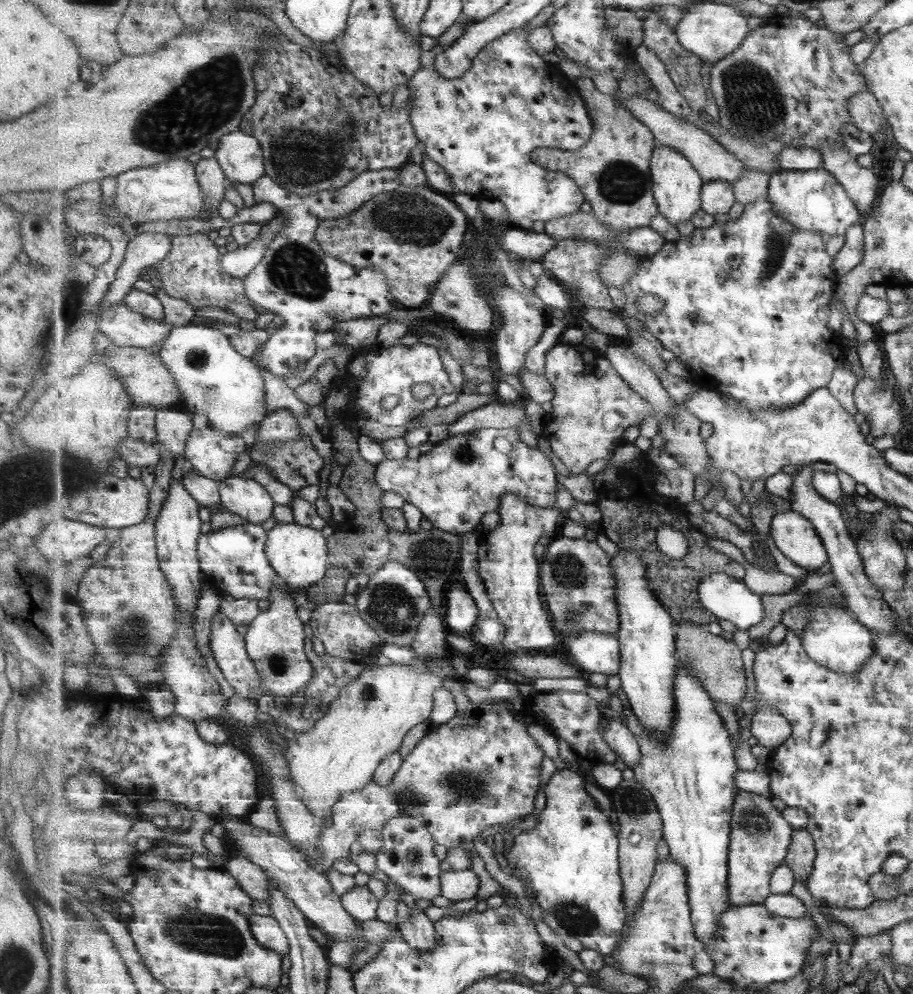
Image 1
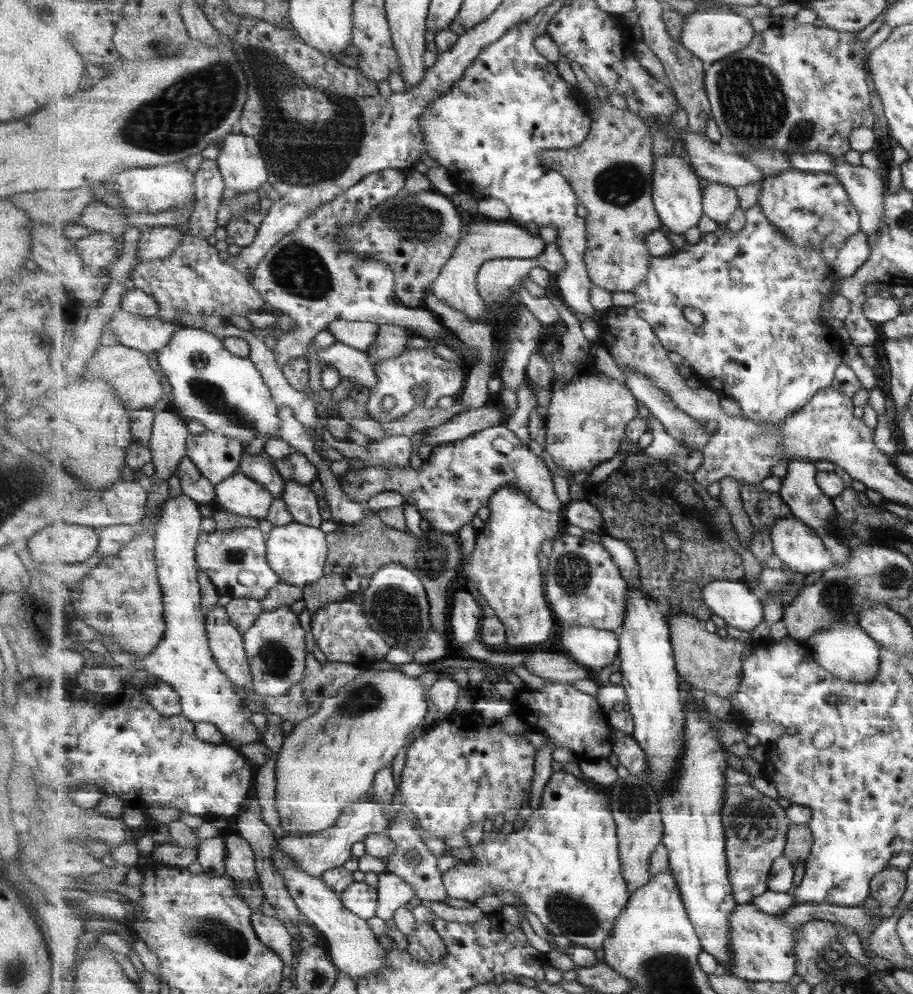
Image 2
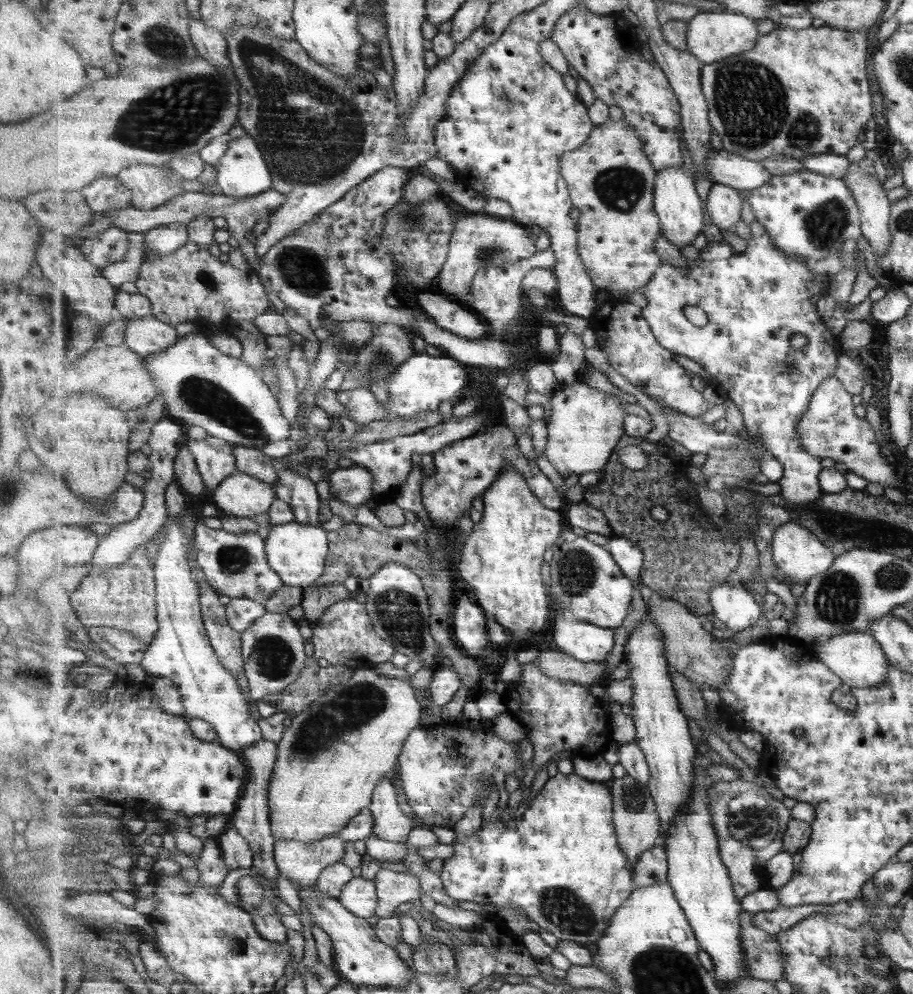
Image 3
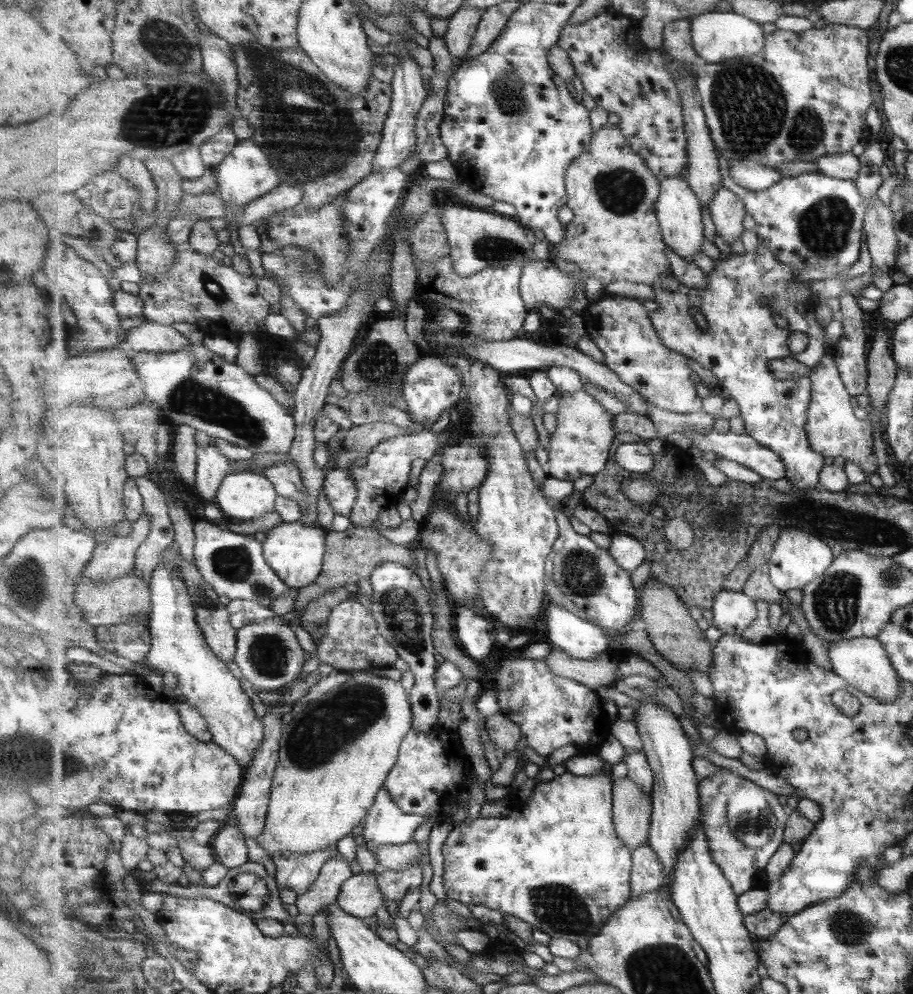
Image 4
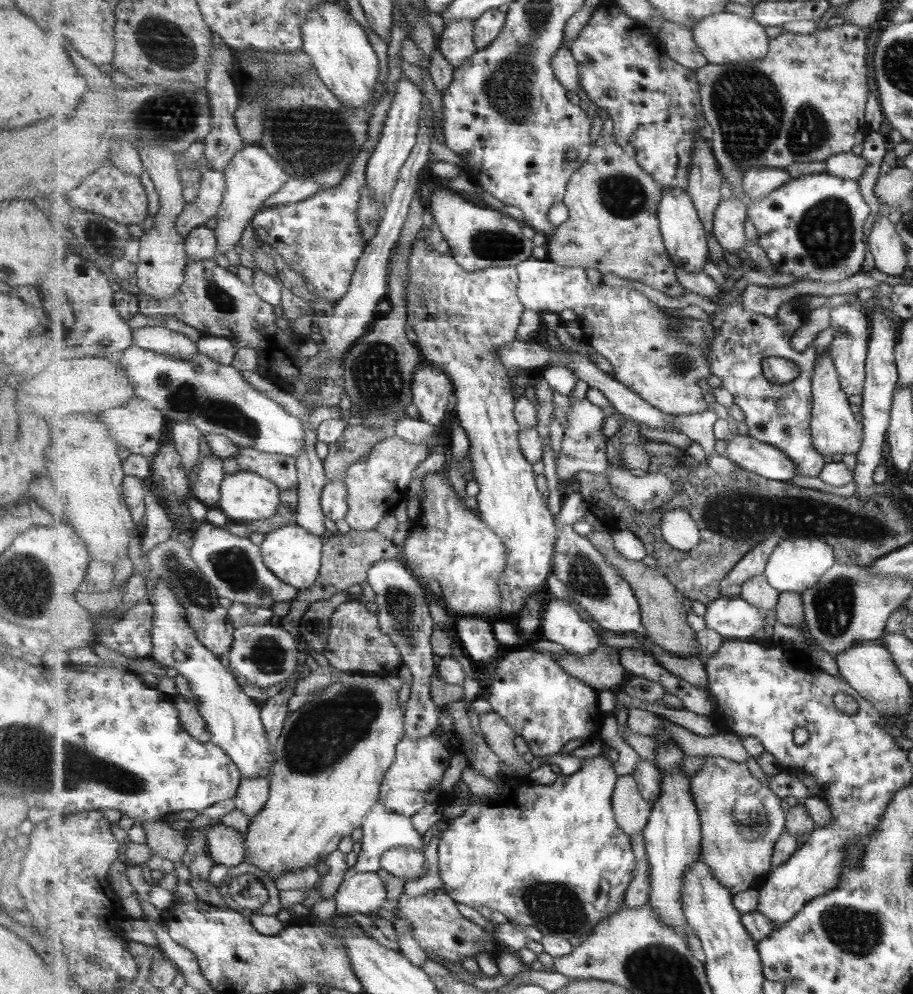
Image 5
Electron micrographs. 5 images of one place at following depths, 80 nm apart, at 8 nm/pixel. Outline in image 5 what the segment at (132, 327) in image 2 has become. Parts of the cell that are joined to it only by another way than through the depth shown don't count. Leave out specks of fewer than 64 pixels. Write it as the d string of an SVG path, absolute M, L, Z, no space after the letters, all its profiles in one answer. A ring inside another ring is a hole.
M149 326L134 329L134 344L153 352L191 361L198 353L198 343L189 340L185 334L168 330L165 327Z

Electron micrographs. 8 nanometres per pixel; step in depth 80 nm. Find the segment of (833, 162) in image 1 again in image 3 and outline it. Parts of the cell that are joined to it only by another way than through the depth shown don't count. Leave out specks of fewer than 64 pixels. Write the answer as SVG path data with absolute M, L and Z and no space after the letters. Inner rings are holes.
M857 164L851 166L846 178L852 188L853 194L857 199L857 206L860 209L860 231L864 234L862 237L868 242L871 247L872 254L877 258L886 252L890 243L889 230L887 230L887 223L889 223L890 203L885 197L885 192L881 189L881 184L876 179L876 175L868 174L864 170L859 170Z

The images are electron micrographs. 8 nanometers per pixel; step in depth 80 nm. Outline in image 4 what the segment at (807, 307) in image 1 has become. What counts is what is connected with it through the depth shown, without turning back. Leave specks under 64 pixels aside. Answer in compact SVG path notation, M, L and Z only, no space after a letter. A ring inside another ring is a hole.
M764 245L755 252L744 254L722 255L721 262L708 274L708 288L691 288L685 286L673 271L654 282L652 288L655 292L653 300L659 306L650 312L655 322L656 329L664 343L674 351L696 361L705 369L713 372L719 382L717 386L726 388L730 396L738 403L742 420L745 422L746 432L761 444L772 448L781 455L786 462L787 479L793 484L792 490L808 491L821 488L821 472L825 468L825 456L813 450L807 430L809 409L812 405L813 383L810 376L785 381L775 378L769 369L769 362L777 358L795 358L805 364L811 370L817 370L821 362L832 354L832 344L825 341L825 329L820 327L816 319L816 307L820 299L812 293L807 282L795 281L795 268L787 266ZM700 307L709 323L709 330L703 332L697 326L697 322L691 317L691 308ZM773 313L783 316L788 322L787 328L779 328L775 324ZM793 332L806 332L809 335L809 343L800 352L792 349L790 336Z

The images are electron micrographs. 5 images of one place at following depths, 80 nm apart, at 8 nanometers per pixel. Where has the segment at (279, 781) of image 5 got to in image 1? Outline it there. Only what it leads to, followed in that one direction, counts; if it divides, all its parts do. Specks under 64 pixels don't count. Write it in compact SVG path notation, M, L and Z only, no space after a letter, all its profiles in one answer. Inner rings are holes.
M449 657L422 659L426 665L438 660L448 664L437 673L411 669L410 664L404 663L367 668L341 689L339 699L331 702L325 718L317 720L303 734L286 734L288 751L285 755L288 755L292 780L299 788L299 797L322 826L327 816L334 815L334 806L342 796L371 784L382 761L403 746L403 738L411 728L432 717L436 690L455 672Z

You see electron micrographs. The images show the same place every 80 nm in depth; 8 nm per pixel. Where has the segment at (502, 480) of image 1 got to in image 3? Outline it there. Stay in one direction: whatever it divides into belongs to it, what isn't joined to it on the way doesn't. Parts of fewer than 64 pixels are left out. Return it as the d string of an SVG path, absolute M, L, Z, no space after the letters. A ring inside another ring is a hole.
M505 425L487 427L472 437L455 441L433 457L436 471L431 477L421 479L421 496L429 518L439 528L455 527L460 518L471 510L473 500L487 494L488 488L507 465L513 465L525 475L531 490L551 510L564 512L568 504L553 482L541 472L541 468L525 459L517 447L516 433ZM361 466L337 468L330 474L329 488L340 502L351 506L365 505L374 492L374 476Z

